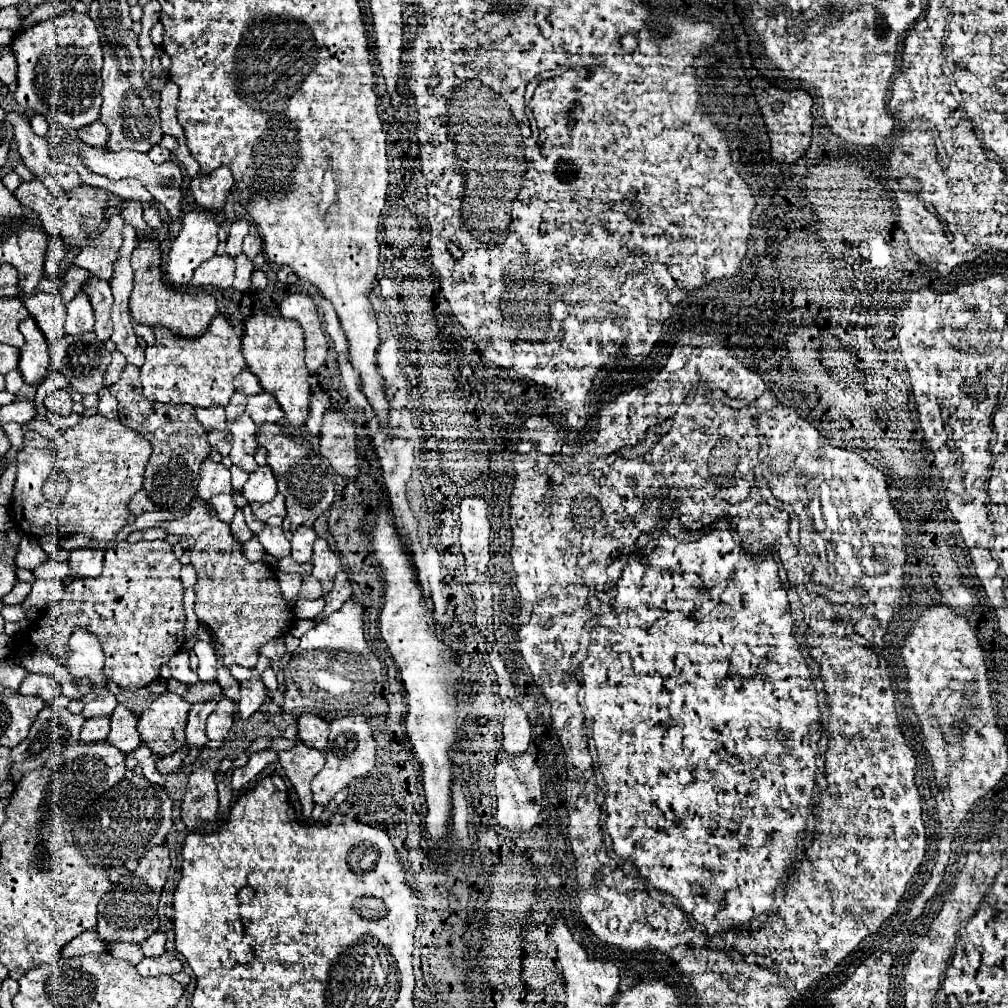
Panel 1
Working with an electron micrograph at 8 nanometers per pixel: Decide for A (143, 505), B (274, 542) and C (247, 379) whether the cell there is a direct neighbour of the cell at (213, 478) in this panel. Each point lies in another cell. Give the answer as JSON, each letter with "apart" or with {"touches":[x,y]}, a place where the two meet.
{"A":"apart","B":"apart","C":"apart"}

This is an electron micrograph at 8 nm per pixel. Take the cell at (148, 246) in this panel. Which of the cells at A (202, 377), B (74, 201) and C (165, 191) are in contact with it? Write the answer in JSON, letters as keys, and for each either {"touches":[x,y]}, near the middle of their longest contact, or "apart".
{"A":{"touches":[185,337]},"B":"apart","C":"apart"}

